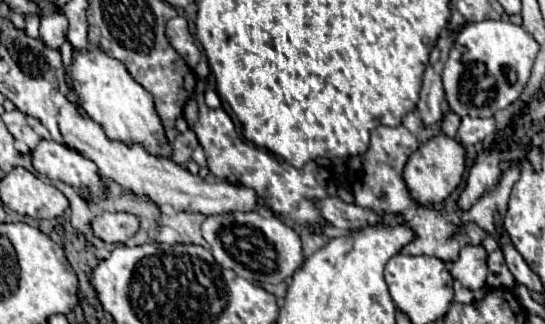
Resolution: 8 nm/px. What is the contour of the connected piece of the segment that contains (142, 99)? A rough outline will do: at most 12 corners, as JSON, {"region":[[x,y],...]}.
{"region":[[101,48],[73,50],[83,110],[107,138],[159,158],[153,96]]}

